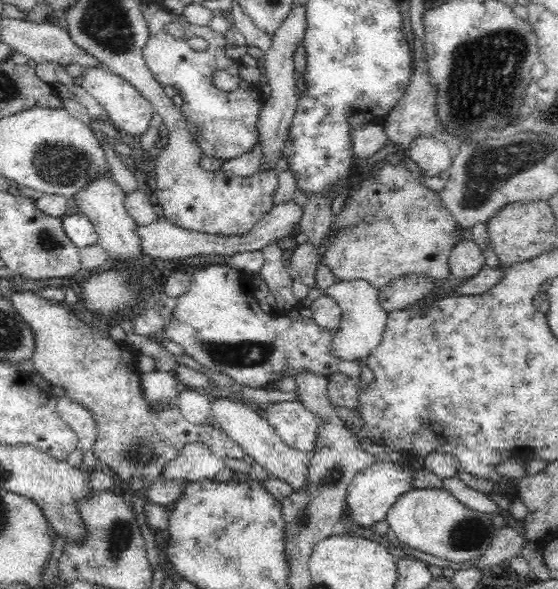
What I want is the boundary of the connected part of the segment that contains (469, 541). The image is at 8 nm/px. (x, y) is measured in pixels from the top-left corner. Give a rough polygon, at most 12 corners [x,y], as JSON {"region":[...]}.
{"region":[[413,488],[384,520],[400,543],[456,564],[500,531],[445,488]]}

